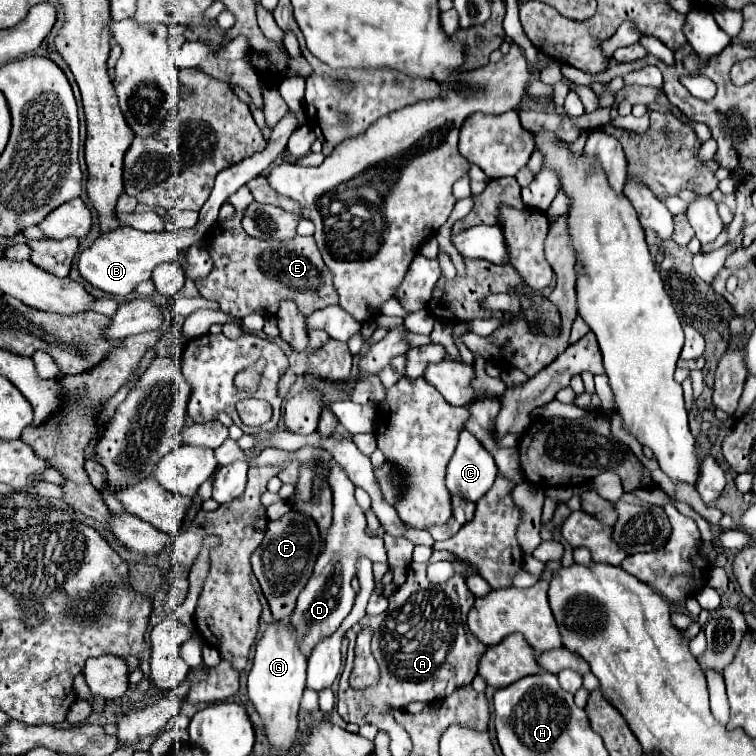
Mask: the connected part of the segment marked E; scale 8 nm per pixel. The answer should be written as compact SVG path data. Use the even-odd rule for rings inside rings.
M246 186L230 196L234 206L234 216L222 220L212 230L212 238L206 238L206 250L212 256L212 270L206 278L194 280L198 292L220 304L222 312L236 318L244 318L252 312L264 318L276 316L282 300L296 302L302 314L312 314L330 304L338 304L338 294L332 284L332 272L322 260L322 254L312 236L296 236L296 240L256 240L248 236L242 228L242 216L252 196Z

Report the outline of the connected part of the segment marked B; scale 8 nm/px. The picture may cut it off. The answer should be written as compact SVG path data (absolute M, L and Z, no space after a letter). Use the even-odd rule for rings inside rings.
M120 226L112 232L102 234L90 248L86 248L80 254L78 270L94 288L126 298L128 294L134 292L138 282L150 278L152 270L158 264L176 260L182 248L188 248L196 242L200 242L200 234L192 230L180 230L176 234L170 234L166 230L164 232L142 232L130 226Z

